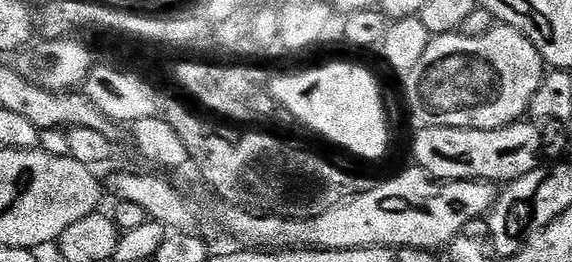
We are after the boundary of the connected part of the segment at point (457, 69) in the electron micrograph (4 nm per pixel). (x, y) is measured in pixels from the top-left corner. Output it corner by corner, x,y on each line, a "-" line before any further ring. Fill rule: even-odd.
503,23
486,31
486,35
468,37
462,32
433,36
421,61
409,73
403,74
404,101
420,127
437,125
455,129
501,129
515,125
528,113
534,91
542,83
546,66
538,47
514,27

